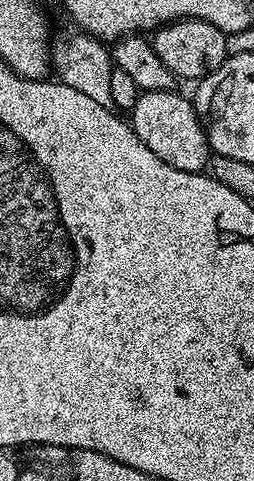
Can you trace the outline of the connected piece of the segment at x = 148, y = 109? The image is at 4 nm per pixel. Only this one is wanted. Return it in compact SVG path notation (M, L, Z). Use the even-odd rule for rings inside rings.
M176 90L141 93L140 99L132 106L130 125L132 131L158 156L158 160L166 160L174 168L182 168L182 172L201 173L207 167L210 157L208 138L204 135L204 126L196 114L196 107L188 102Z

